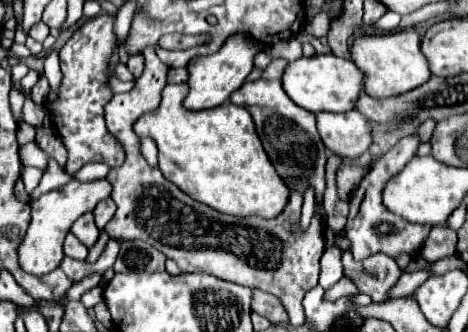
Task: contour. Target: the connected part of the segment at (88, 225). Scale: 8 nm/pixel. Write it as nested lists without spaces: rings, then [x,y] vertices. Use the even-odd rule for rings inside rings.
[[[85,213],[85,215],[81,215],[81,217],[73,223],[71,233],[73,233],[83,245],[93,247],[95,241],[99,239],[99,235],[101,235],[101,229],[97,229],[97,225],[95,225],[95,221],[93,221],[93,213]]]

